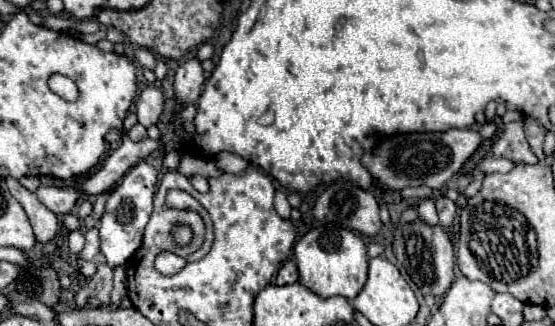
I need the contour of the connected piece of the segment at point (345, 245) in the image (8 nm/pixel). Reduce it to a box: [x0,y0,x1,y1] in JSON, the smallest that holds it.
[294,228,368,300]

